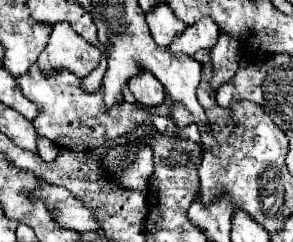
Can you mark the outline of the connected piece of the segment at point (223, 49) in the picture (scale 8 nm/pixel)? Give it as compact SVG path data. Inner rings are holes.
M220 33L218 43L210 51L212 55L212 67L214 67L214 77L210 81L210 87L216 91L222 83L226 83L230 77L234 77L238 69L238 59L240 59L240 49L238 43L226 33Z

